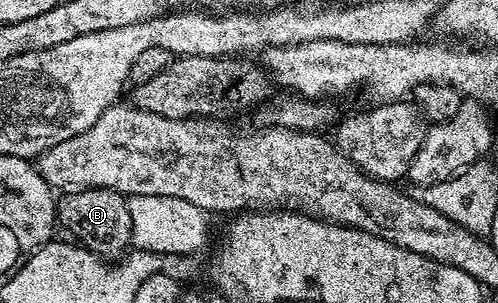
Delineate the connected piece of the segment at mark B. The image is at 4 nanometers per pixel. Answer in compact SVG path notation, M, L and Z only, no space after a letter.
M107 187L70 189L63 195L66 196L63 199L61 196L56 203L57 226L71 231L81 246L107 261L117 260L131 246L132 217L128 217L127 196Z

